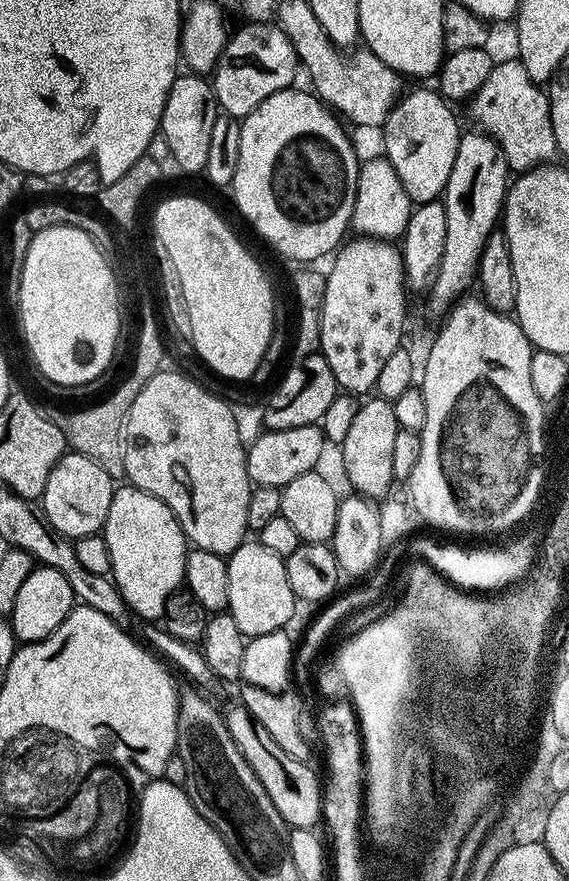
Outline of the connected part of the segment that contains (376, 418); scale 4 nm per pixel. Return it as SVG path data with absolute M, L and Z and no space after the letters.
M379 398L368 399L361 403L358 414L354 414L354 423L346 433L342 451L344 472L348 475L349 482L356 487L353 489L365 498L377 498L376 496L380 495L383 497L388 492L387 488L394 484L394 434L398 434L401 427L394 418L394 410L389 401Z

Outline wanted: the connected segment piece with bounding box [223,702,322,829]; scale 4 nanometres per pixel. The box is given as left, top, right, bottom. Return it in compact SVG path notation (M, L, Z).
M247 703L232 704L229 708L225 707L223 713L226 730L230 730L230 736L234 738L238 750L242 750L242 758L250 762L250 770L258 774L258 782L266 786L266 794L270 794L270 802L278 806L278 814L282 814L289 829L315 829L322 820L322 780L319 775L316 777L315 770L311 768L312 764L299 761L298 758L288 754L282 746L276 744L265 726L252 716Z

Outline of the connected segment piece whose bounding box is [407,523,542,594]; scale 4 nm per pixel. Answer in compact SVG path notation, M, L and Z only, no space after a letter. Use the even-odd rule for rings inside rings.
M529 523L523 527L518 536L513 535L504 546L498 548L462 548L450 542L444 542L442 538L432 536L411 537L408 548L413 559L422 561L431 566L441 577L450 581L457 588L470 591L474 594L494 594L505 591L515 585L521 576L527 575L536 560L536 551L541 544L542 528Z

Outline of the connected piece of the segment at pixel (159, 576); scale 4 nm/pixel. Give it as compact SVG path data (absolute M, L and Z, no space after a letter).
M123 487L113 491L110 514L102 529L110 550L110 576L129 609L139 619L141 616L144 620L159 621L170 594L184 584L184 563L190 548L179 522L162 501L141 488Z

